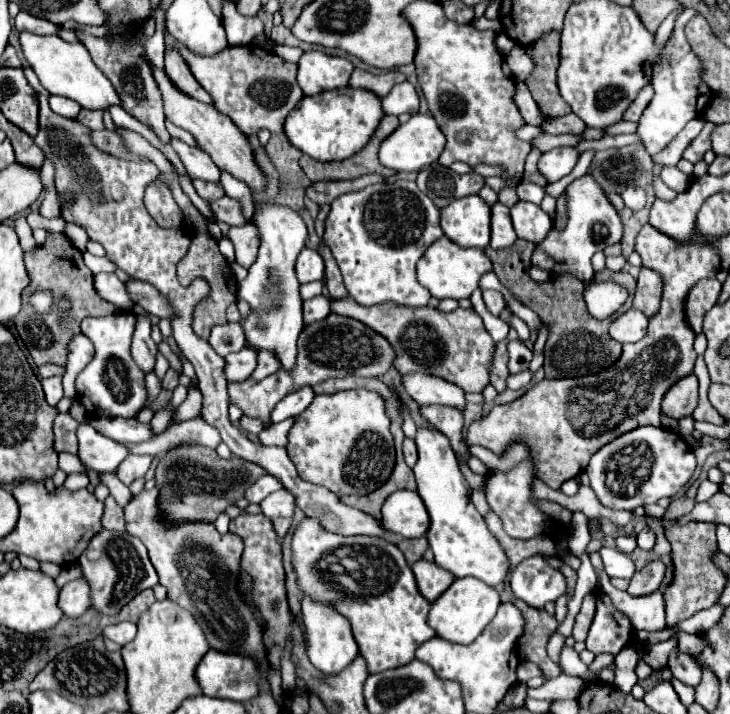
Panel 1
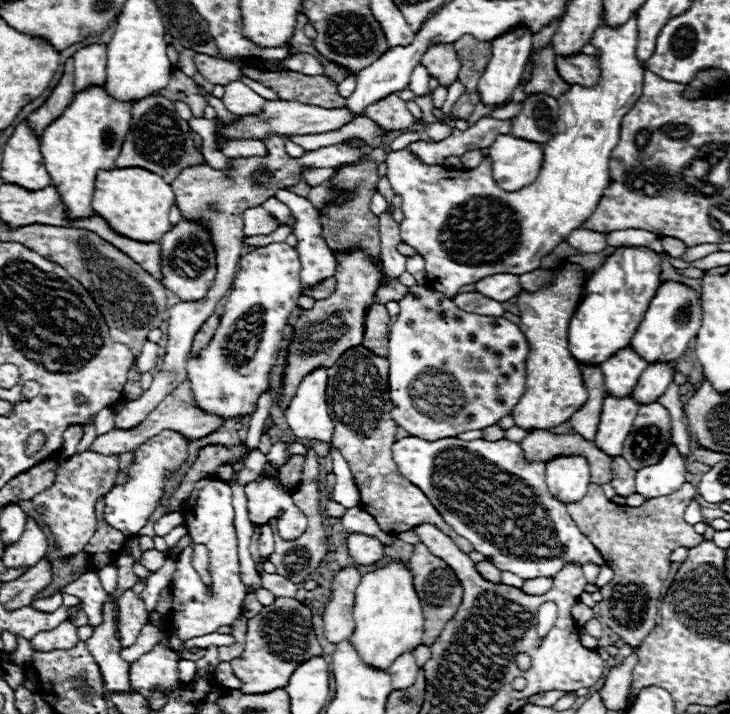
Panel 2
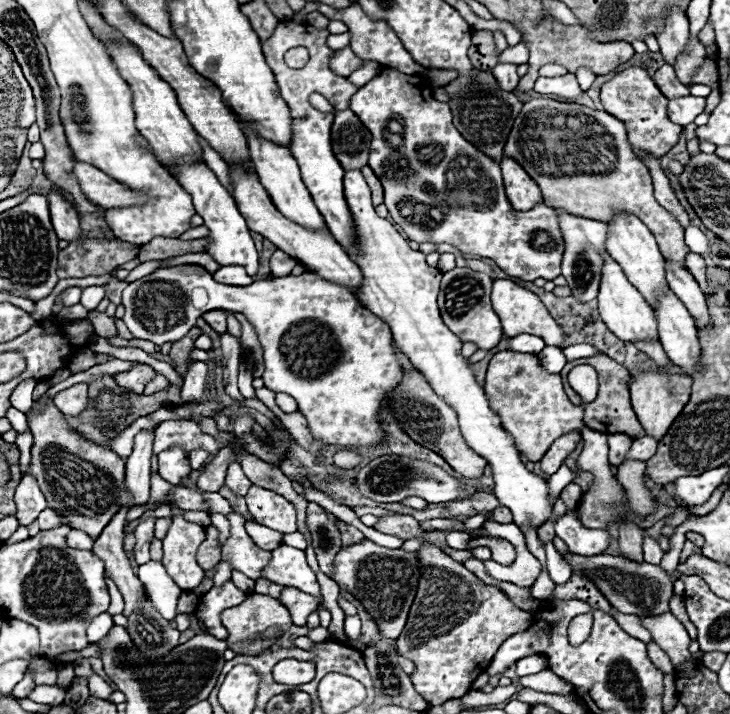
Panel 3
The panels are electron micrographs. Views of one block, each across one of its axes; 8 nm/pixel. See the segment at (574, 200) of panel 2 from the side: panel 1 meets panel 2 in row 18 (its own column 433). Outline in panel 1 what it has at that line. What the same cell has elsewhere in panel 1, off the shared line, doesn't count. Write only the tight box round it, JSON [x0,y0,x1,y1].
[292,518,436,672]

